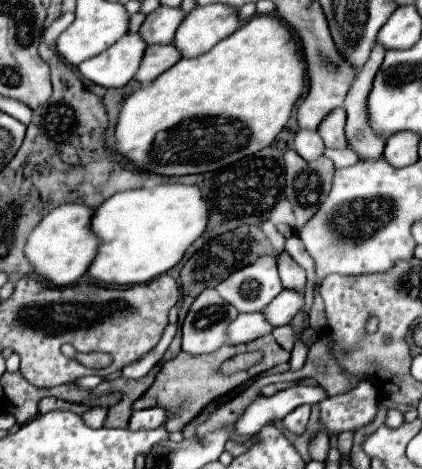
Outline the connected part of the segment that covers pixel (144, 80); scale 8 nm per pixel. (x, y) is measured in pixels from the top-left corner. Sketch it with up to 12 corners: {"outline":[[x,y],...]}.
{"outline":[[171,43],[149,45],[133,79],[155,81],[181,55]]}

